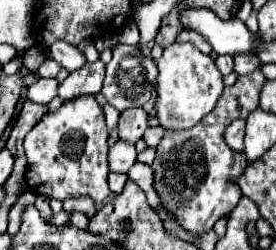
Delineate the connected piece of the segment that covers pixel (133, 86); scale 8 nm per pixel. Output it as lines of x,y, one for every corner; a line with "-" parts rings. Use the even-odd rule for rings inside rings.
117,44
113,48
113,60
107,64
107,74
101,94
119,112
145,106
149,100
157,96
157,62
151,56
145,56
137,46

